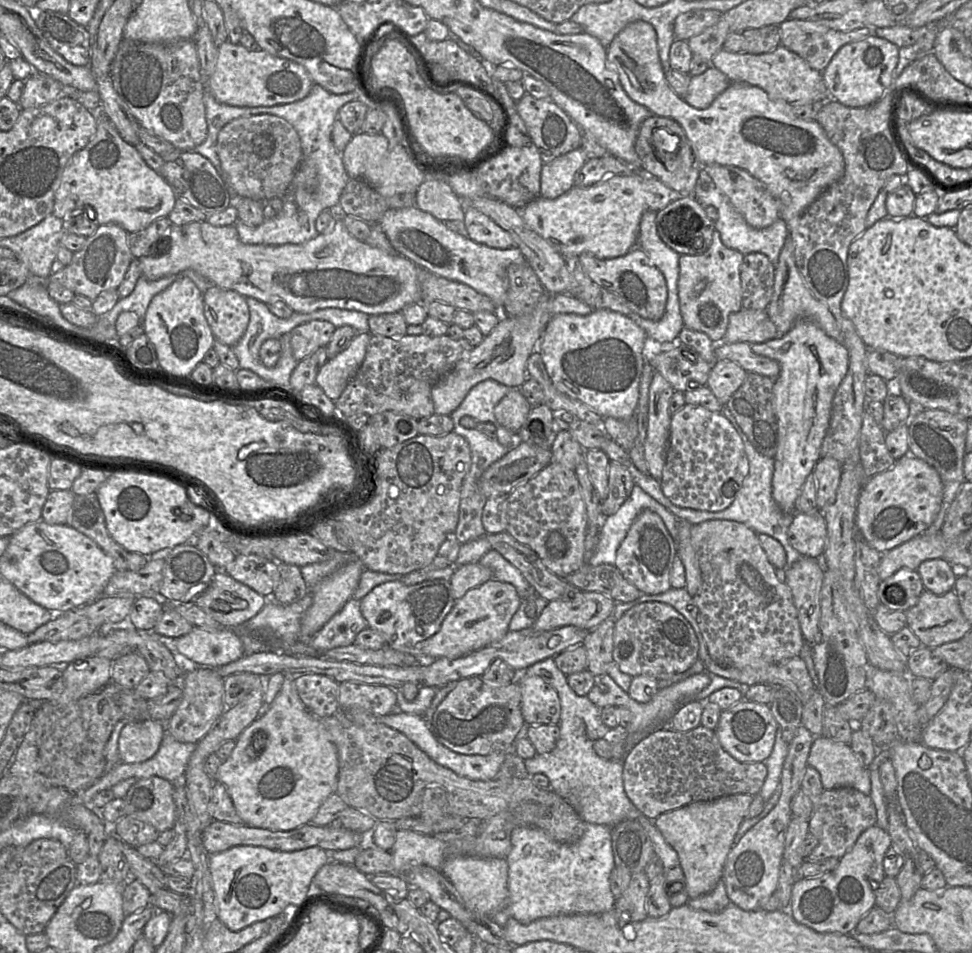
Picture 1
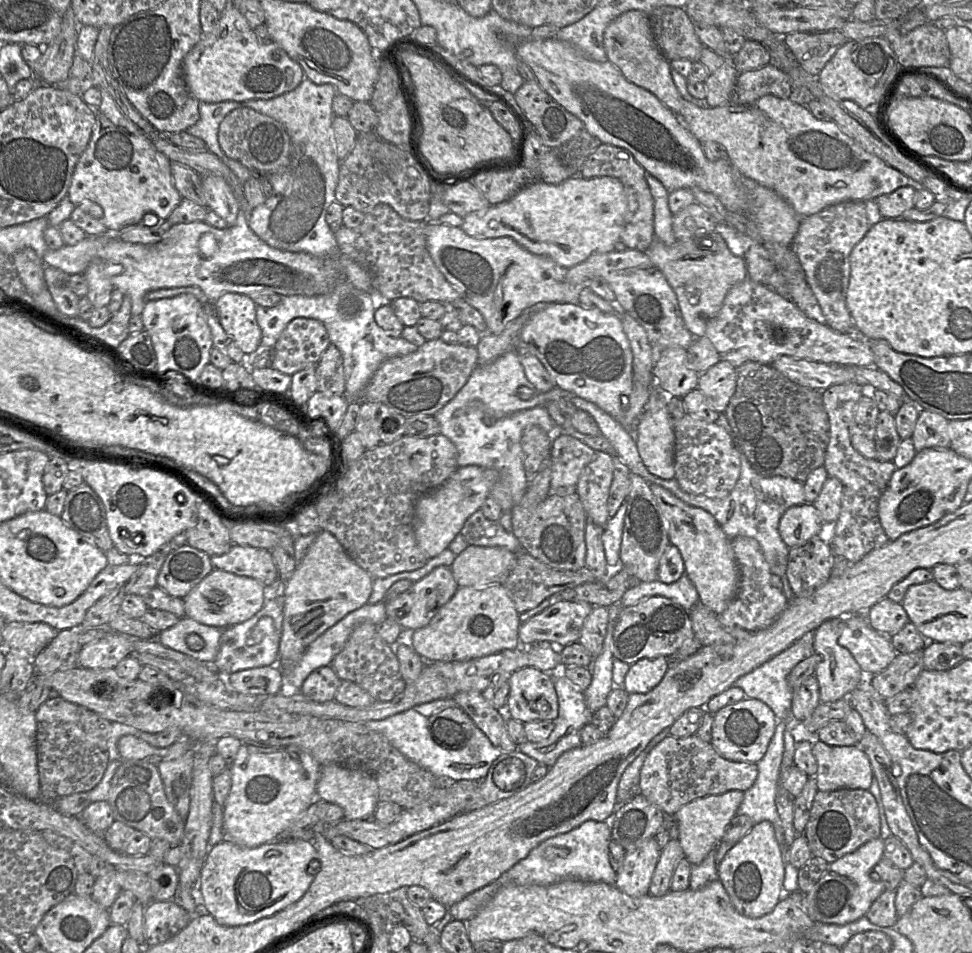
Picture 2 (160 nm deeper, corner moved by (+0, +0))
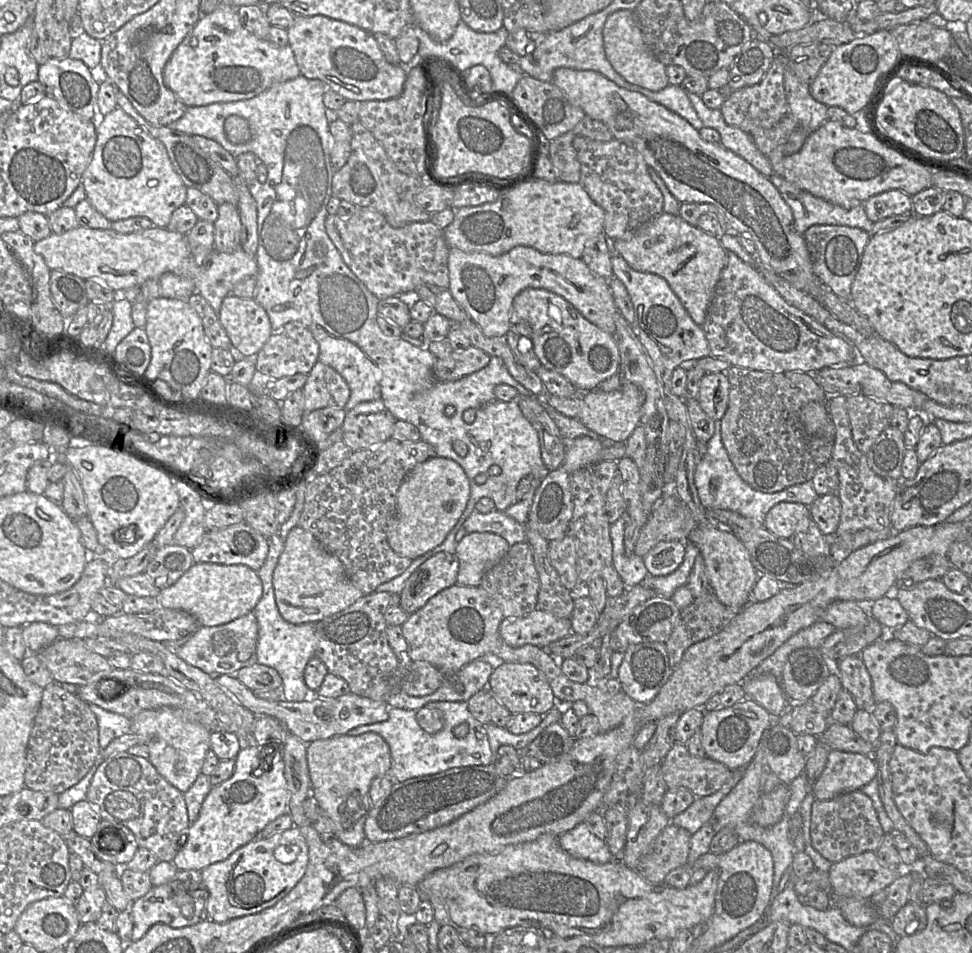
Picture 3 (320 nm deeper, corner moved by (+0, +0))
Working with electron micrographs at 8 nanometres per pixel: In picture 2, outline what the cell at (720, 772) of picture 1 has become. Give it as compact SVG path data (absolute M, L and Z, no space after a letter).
M695 734L683 738L669 735L646 755L639 773L638 789L663 813L674 815L680 807L697 798L731 790L744 792L752 787L757 776L755 763L727 760L715 751L711 743Z

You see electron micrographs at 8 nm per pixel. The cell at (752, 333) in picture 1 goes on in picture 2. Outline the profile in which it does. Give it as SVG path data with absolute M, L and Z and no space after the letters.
M748 277L728 291L718 315L708 323L705 337L719 354L747 348L750 352L750 361L764 365L771 365L776 359L786 355L826 364L874 367L874 354L866 341L836 332L825 323L808 318L793 302L784 299L768 287L751 281Z

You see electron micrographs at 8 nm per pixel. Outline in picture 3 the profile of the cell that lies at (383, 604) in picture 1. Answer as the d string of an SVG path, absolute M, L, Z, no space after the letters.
M435 554L409 577L400 594L392 594L392 605L399 605L409 614L416 612L437 593L457 584L458 570L455 554Z

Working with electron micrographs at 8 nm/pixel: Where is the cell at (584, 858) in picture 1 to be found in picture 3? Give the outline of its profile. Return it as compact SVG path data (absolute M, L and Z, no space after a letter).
M585 822L558 837L560 846L573 857L595 864L606 864L613 860L606 841L591 833Z

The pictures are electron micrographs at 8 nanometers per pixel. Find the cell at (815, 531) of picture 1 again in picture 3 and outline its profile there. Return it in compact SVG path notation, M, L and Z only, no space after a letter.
M780 502L767 513L764 526L777 537L792 539L810 520L809 507L798 502Z

